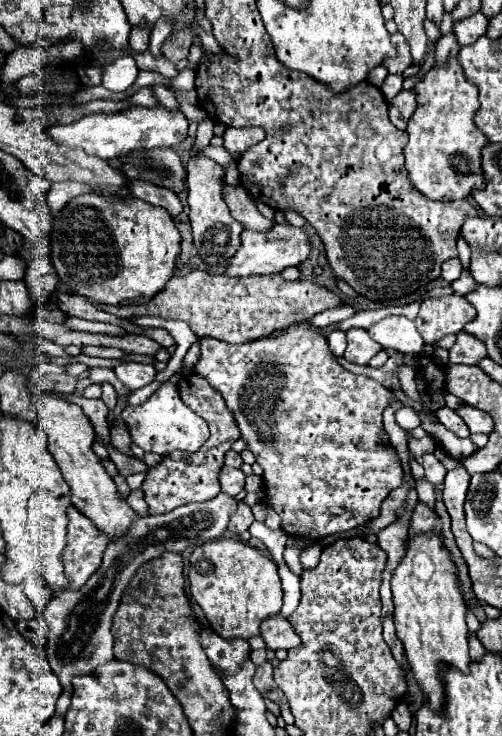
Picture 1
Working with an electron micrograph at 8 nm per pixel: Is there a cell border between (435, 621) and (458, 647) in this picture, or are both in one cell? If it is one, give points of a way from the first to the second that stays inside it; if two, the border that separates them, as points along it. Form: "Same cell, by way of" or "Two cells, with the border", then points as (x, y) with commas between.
Same cell, by way of (451, 638)

